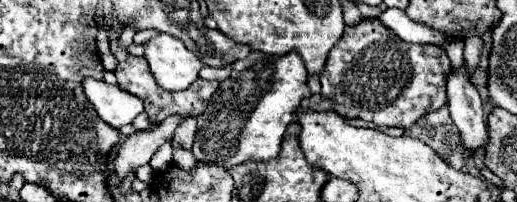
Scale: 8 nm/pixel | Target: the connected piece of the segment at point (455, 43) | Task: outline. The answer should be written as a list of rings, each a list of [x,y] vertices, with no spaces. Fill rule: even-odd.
[[[451,40],[445,50],[447,50],[449,58],[451,58],[453,68],[459,68],[459,64],[465,62],[465,60],[463,60],[463,40]]]

